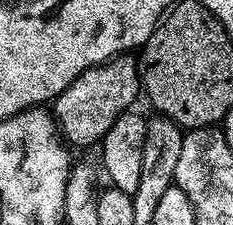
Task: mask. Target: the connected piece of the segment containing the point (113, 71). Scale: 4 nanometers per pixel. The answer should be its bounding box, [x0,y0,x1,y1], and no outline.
[52,55,140,146]

